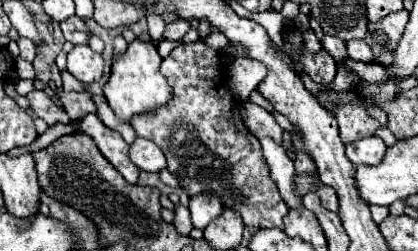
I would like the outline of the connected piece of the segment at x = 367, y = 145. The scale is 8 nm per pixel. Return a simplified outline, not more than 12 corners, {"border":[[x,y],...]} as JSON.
{"border":[[379,136],[347,144],[355,166],[375,166],[387,146]]}

